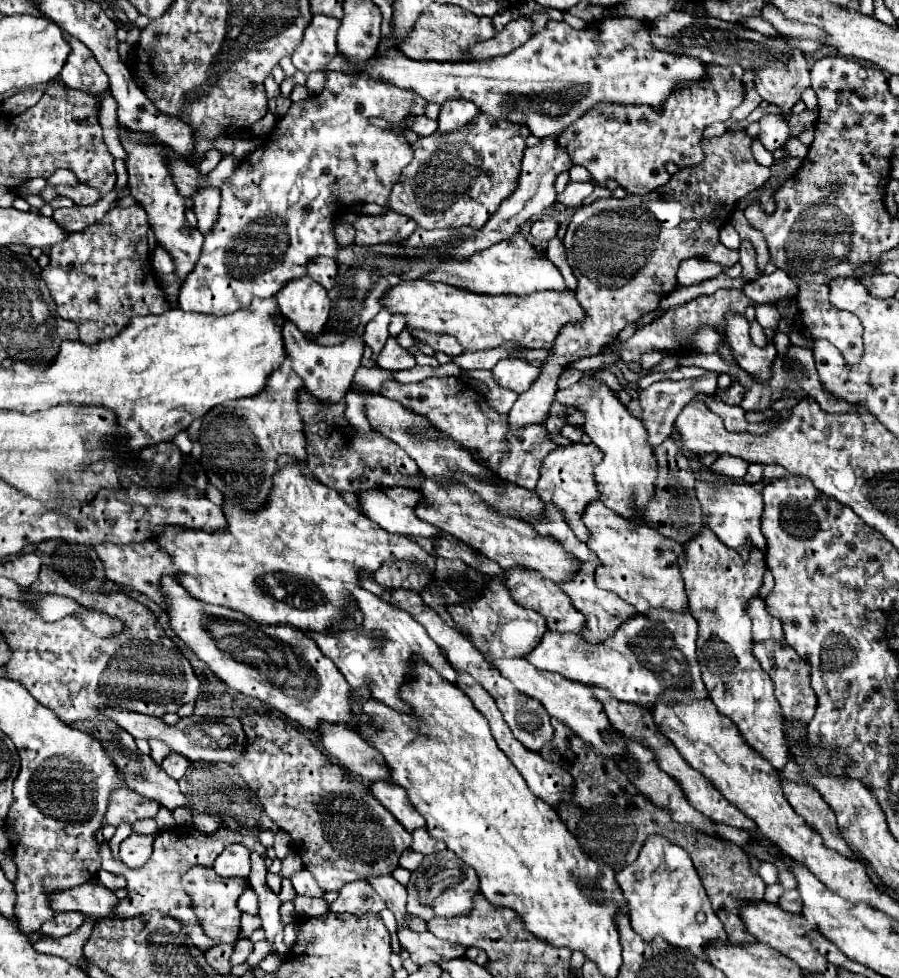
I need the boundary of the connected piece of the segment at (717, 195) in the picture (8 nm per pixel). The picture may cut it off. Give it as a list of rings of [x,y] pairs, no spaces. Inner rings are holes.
[[[745,131],[709,137],[703,139],[701,145],[705,149],[705,161],[681,169],[663,189],[655,189],[643,197],[597,199],[575,211],[563,245],[567,263],[577,277],[575,295],[585,309],[585,317],[567,323],[559,331],[539,377],[519,395],[509,413],[511,429],[543,423],[563,371],[583,357],[599,355],[627,323],[657,309],[661,295],[675,289],[681,261],[701,259],[723,267],[733,267],[739,261],[737,251],[721,245],[719,229],[731,219],[733,209],[745,195],[769,181],[771,169],[755,161],[751,137]],[[619,275],[623,275],[623,279],[619,279]]]

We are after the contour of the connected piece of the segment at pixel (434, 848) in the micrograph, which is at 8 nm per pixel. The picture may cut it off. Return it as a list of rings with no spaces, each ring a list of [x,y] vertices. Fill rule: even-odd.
[[[419,828],[413,833],[413,851],[419,851],[423,855],[431,855],[446,849],[446,845],[442,841],[435,841],[429,837],[426,828]]]

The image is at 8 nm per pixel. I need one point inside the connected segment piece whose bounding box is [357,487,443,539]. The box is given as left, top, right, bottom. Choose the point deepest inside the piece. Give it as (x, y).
(393, 510)

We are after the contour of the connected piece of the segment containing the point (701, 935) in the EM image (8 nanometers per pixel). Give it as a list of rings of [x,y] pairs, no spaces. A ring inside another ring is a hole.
[[[649,837],[647,845],[643,845],[639,853],[639,859],[623,867],[615,879],[629,901],[631,927],[643,941],[663,937],[669,945],[687,949],[691,955],[703,961],[707,961],[707,945],[717,941],[727,943],[723,923],[711,909],[709,897],[701,885],[691,857],[685,849],[671,845],[665,837]]]

